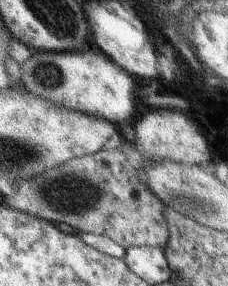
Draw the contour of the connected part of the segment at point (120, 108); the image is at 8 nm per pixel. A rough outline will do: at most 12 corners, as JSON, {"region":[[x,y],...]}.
{"region":[[34,51],[31,94],[118,127],[136,83],[106,54]]}

